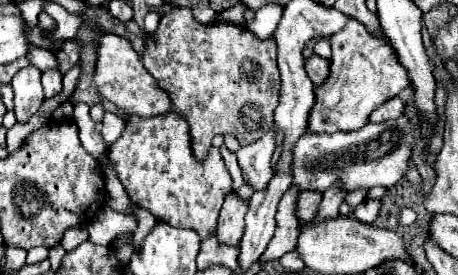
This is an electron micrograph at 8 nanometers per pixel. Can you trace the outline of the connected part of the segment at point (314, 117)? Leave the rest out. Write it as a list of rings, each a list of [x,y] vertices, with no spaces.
[[[348,18],[342,32],[330,38],[332,58],[328,82],[314,88],[316,102],[308,116],[310,132],[354,132],[368,124],[370,112],[386,100],[400,94],[410,86],[406,70],[398,64],[396,54],[386,38],[372,38],[364,24]]]

